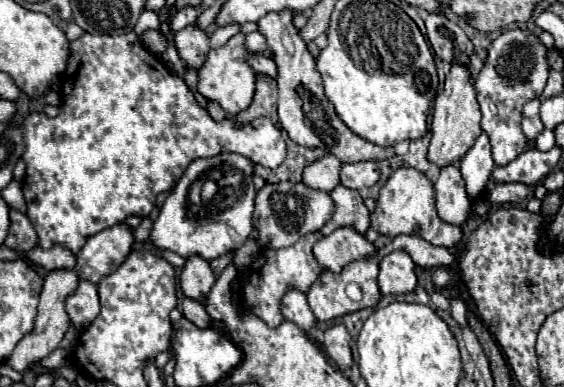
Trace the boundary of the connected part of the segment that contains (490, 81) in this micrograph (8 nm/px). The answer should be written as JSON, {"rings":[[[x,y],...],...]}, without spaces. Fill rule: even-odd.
{"rings":[[[526,28],[506,30],[490,44],[488,58],[474,86],[482,110],[482,130],[490,136],[492,156],[498,166],[512,162],[520,152],[526,150],[528,138],[520,128],[522,108],[526,102],[538,98],[544,92],[548,74],[548,48],[534,32]]]}

